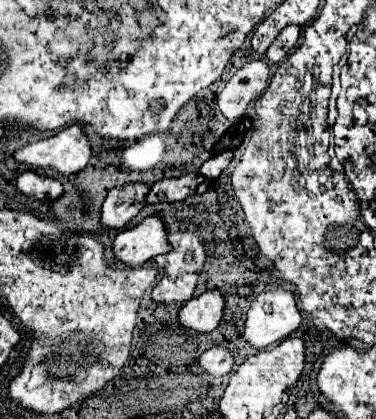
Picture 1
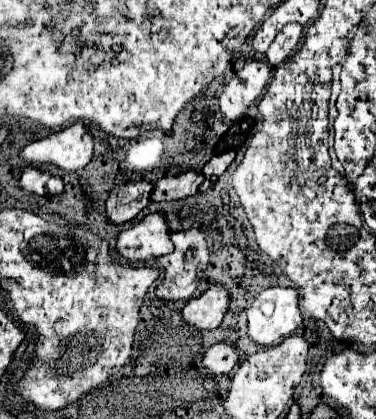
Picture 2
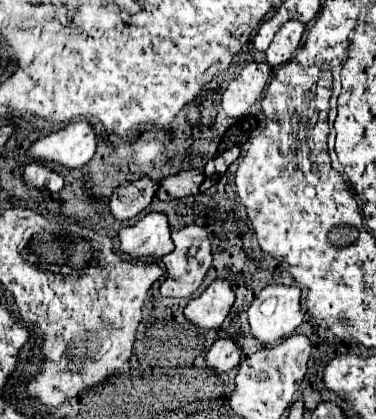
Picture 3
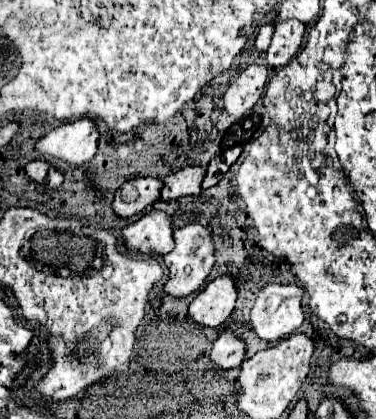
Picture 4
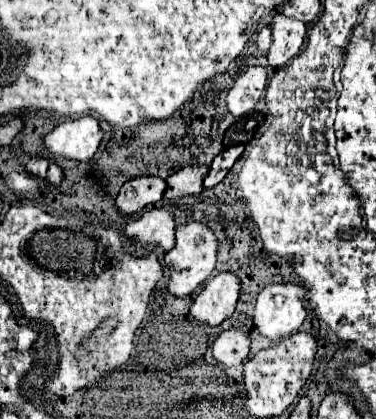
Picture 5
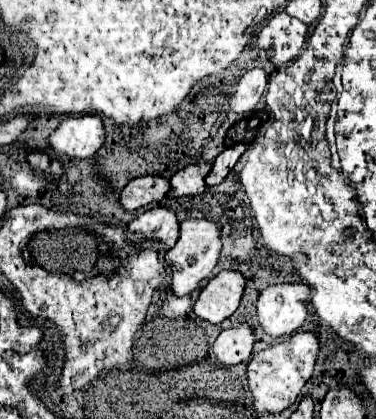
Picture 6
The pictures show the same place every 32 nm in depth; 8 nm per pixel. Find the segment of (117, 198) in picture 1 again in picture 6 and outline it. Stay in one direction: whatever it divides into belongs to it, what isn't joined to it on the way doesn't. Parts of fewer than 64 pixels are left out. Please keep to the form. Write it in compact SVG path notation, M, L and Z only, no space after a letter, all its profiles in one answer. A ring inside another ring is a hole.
M138 176L130 180L122 194L120 194L120 204L126 210L138 210L148 204L164 200L168 194L168 178L166 176Z

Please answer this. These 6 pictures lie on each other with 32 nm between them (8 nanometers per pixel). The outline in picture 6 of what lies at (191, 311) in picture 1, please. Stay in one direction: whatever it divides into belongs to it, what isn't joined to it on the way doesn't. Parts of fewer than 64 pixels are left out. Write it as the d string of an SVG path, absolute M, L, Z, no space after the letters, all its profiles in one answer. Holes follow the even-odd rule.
M222 270L216 274L200 292L196 304L194 304L194 314L202 320L208 320L212 324L220 324L226 318L230 318L244 294L246 278L238 270Z

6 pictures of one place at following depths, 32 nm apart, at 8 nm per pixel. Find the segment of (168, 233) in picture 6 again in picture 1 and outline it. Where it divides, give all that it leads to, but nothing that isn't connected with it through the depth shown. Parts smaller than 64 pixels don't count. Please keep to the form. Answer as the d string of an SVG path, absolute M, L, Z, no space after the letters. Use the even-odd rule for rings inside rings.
M146 216L138 226L120 230L114 238L114 256L126 266L142 266L154 256L170 252L166 226L160 216Z

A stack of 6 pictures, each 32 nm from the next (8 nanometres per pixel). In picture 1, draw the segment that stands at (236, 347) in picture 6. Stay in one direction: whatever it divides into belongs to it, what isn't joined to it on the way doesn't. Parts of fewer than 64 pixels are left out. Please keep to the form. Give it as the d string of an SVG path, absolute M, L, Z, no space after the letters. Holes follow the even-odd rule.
M216 344L200 356L198 366L212 376L226 376L234 366L234 354L228 348L222 348Z

